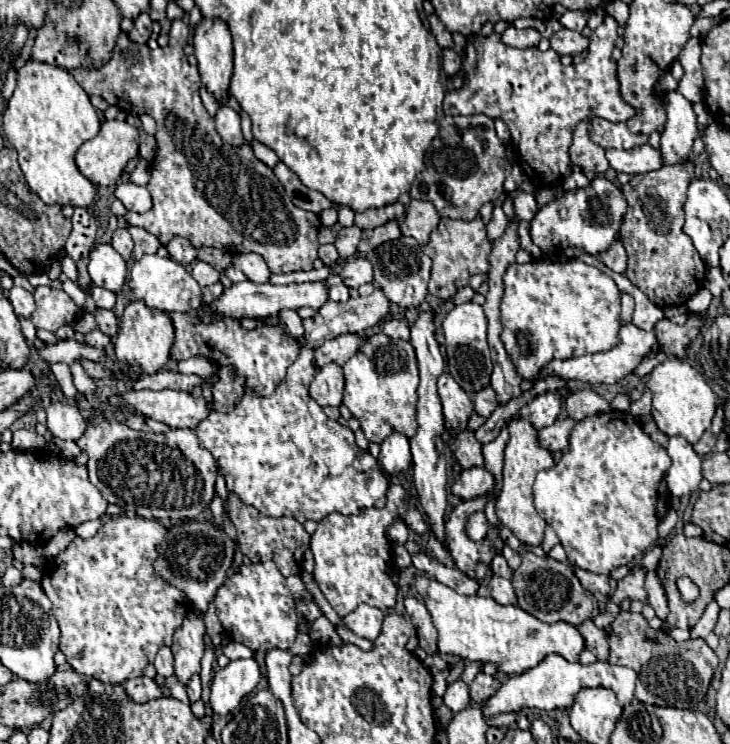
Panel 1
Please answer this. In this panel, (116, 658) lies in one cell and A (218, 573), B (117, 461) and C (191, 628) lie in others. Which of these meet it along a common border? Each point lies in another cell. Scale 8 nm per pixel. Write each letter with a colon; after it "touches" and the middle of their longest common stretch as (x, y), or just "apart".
A: touches (162, 576)
B: touches (143, 517)
C: touches (179, 627)

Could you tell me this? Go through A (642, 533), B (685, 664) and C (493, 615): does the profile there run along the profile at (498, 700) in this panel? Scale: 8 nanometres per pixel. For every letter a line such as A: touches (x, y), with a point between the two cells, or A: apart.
A: apart
B: touches (629, 668)
C: touches (542, 660)

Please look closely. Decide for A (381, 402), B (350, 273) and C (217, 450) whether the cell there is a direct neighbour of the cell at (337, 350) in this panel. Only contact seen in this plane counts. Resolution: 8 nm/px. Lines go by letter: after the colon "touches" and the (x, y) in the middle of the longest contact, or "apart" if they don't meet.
A: touches (358, 350)
B: apart
C: touches (313, 359)

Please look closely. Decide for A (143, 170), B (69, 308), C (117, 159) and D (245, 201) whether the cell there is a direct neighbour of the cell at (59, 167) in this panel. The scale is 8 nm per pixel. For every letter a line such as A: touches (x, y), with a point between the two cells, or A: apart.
A: apart
B: apart
C: touches (77, 151)
D: touches (77, 83)

